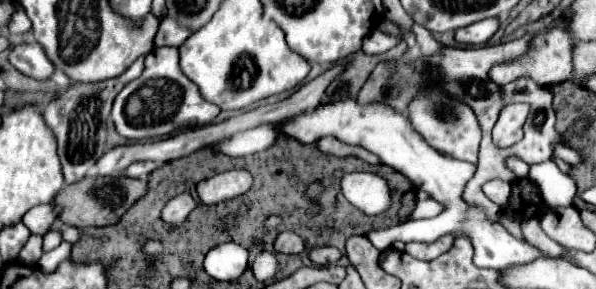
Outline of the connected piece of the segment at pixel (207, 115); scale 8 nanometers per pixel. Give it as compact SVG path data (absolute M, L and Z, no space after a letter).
M157 48L145 56L143 74L127 84L115 98L111 118L119 136L127 140L149 140L169 136L179 126L211 124L219 112L215 104L201 98L199 88L179 70L177 48Z

